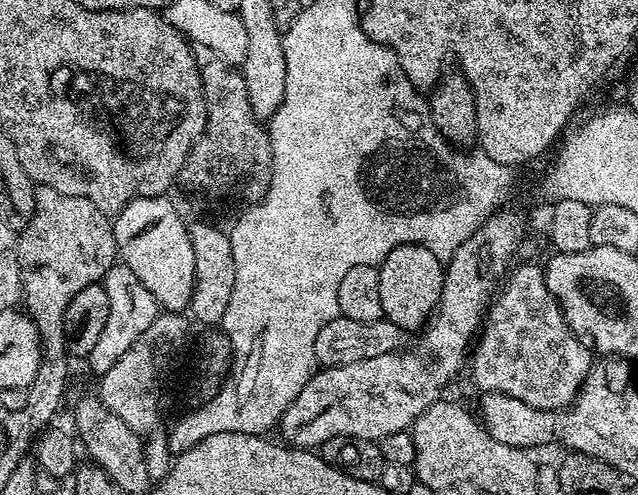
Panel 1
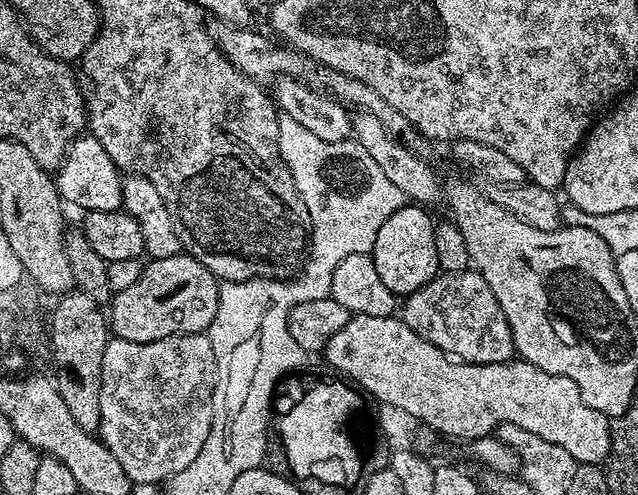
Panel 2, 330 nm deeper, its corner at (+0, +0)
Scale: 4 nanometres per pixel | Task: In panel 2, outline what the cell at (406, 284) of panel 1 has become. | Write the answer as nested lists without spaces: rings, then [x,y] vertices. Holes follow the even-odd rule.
[[[405,203],[404,207],[390,214],[390,218],[386,218],[382,230],[378,230],[378,238],[374,238],[374,246],[370,253],[372,261],[378,270],[378,275],[382,277],[382,282],[398,298],[407,298],[411,292],[426,286],[438,274],[438,257],[434,248],[436,224],[424,212],[427,211],[415,203]]]

